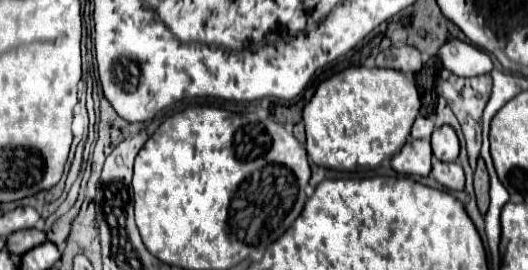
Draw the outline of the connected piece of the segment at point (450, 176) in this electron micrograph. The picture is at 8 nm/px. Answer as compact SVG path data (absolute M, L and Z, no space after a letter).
M433 160L433 170L431 170L433 178L447 190L451 192L459 192L465 188L465 176L463 176L463 168L457 162L445 164L439 160Z

